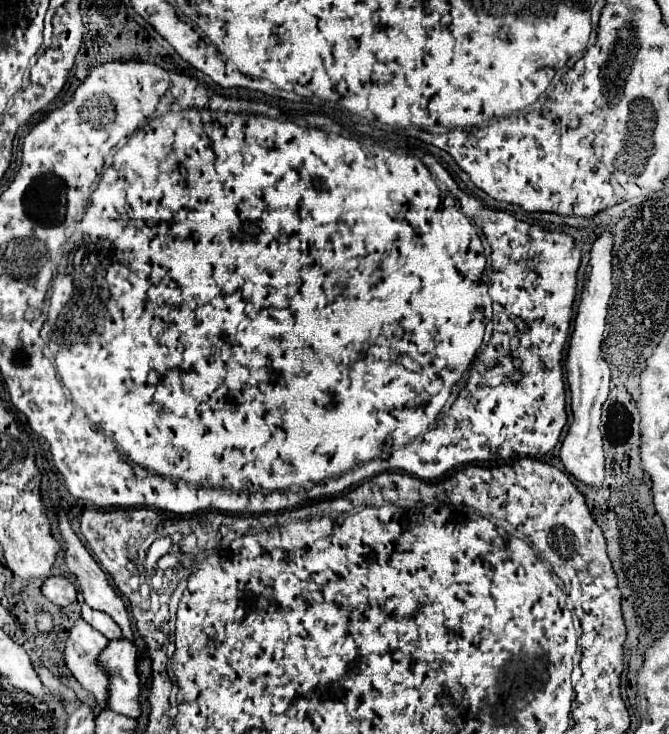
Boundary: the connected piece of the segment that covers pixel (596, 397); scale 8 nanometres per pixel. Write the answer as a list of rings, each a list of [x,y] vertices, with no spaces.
[[[604,230],[592,244],[590,250],[590,268],[584,290],[580,294],[576,326],[570,338],[570,348],[566,356],[566,372],[568,384],[572,392],[572,424],[568,434],[560,446],[560,460],[564,468],[582,484],[598,490],[604,482],[604,452],[602,452],[602,434],[600,434],[600,408],[608,396],[610,384],[610,370],[608,364],[602,360],[602,334],[604,334],[604,320],[606,320],[606,306],[612,292],[612,244],[614,234]]]

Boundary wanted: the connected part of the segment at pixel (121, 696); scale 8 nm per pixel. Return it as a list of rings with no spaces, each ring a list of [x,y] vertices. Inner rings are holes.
[[[108,640],[98,666],[108,676],[108,706],[130,718],[140,716],[140,686],[136,676],[136,648],[130,640]]]

